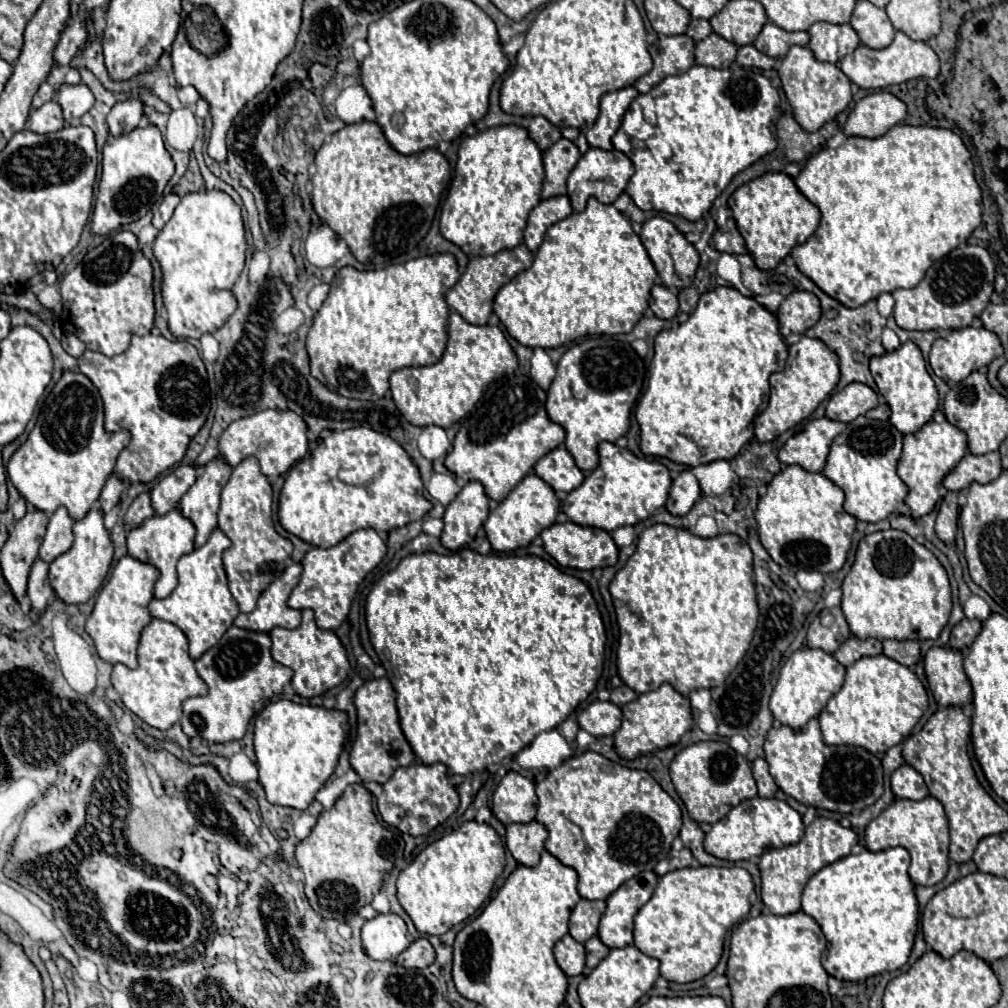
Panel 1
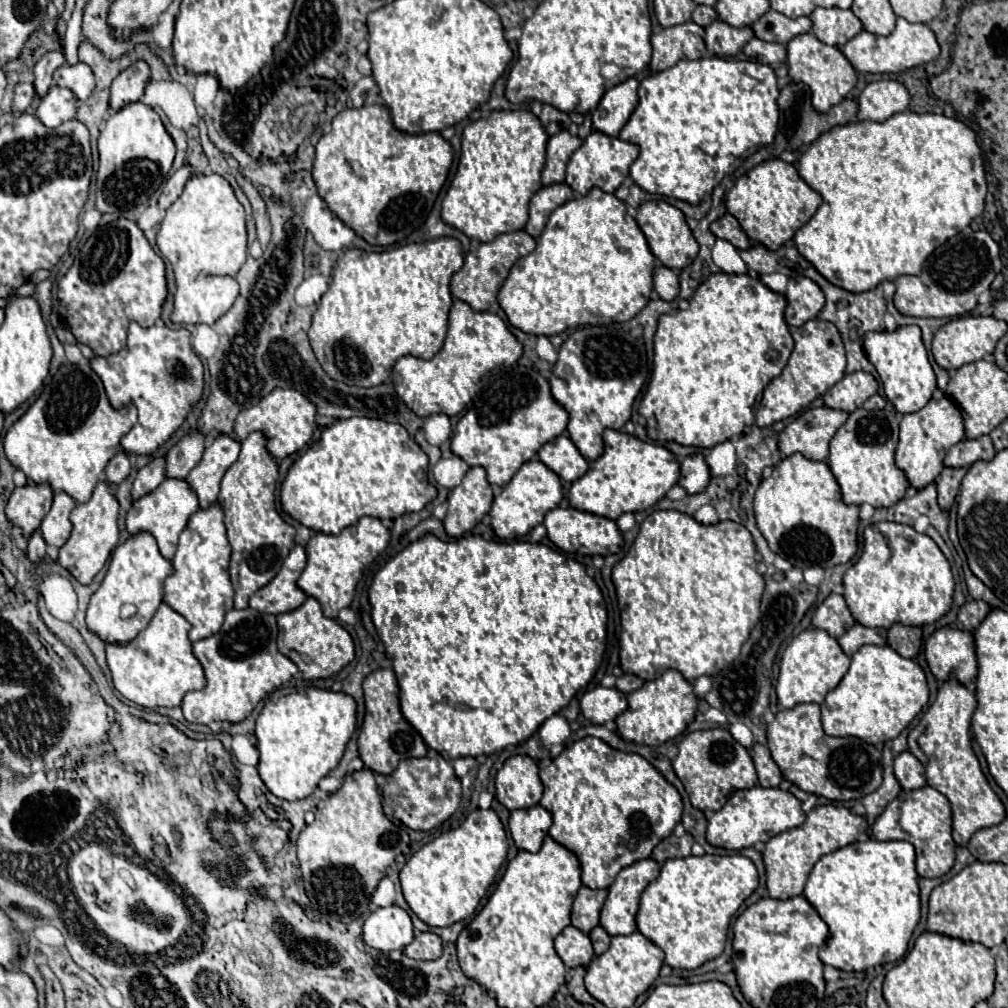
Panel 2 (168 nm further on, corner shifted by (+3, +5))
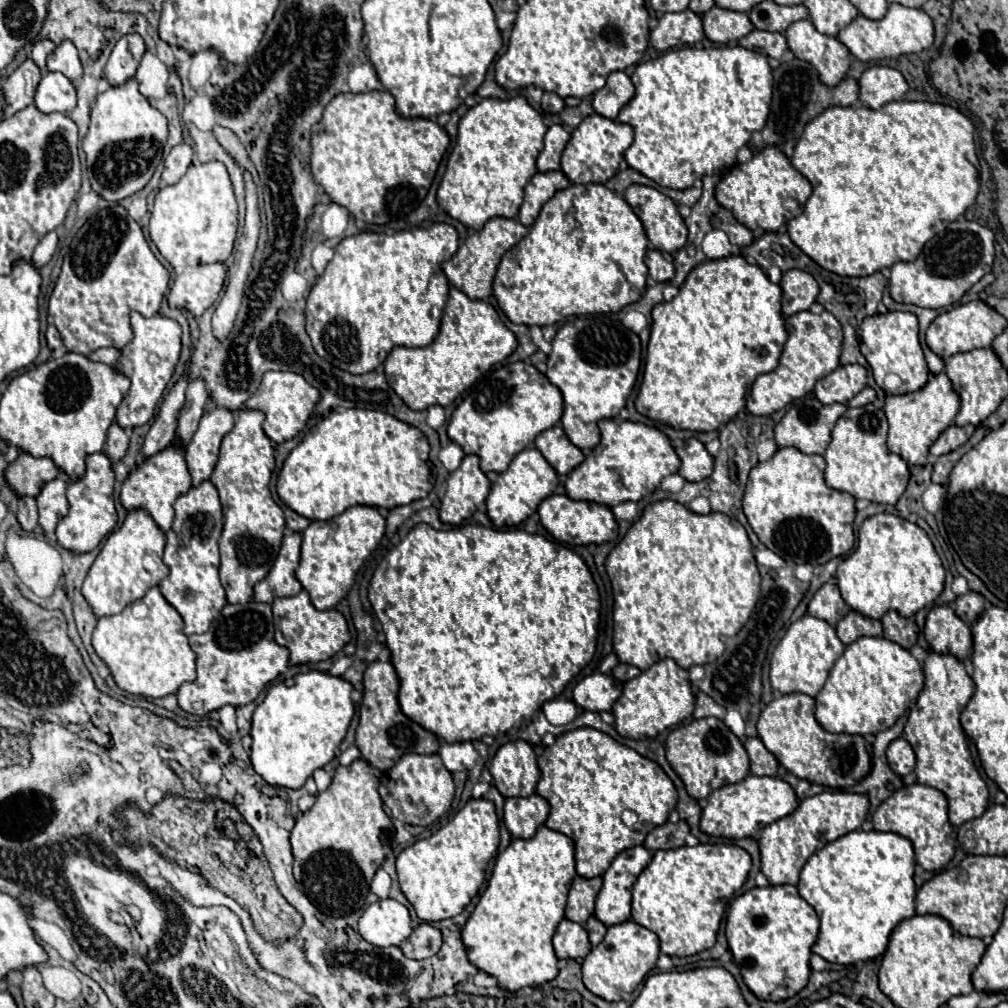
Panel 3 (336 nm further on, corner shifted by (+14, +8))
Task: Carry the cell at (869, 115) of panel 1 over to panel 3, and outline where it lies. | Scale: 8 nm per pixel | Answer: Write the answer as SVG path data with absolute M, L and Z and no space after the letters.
M881 64L869 66L859 78L859 86L859 100L867 108L881 108L889 100L901 100L909 88L899 70Z

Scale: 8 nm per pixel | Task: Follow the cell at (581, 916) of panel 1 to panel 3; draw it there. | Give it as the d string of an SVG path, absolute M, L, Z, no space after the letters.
M577 876L573 880L573 886L569 890L569 898L567 898L567 908L565 908L565 918L577 922L577 924L585 924L587 918L593 914L595 908L595 898L601 890L603 880L597 878L581 878Z

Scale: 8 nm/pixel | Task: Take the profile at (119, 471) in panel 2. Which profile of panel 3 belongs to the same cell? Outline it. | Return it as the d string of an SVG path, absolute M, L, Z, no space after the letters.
M113 422L109 432L107 432L105 454L111 460L121 460L125 456L125 452L127 452L127 446L129 446L129 434L117 422Z

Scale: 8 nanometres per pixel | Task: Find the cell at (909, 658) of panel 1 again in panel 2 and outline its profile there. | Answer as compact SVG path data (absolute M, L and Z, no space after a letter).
M892 625L888 629L888 645L906 659L914 659L922 645L922 631L920 627L906 627L906 625Z

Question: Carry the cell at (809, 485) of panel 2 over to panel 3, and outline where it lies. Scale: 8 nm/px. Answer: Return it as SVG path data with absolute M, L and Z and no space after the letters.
M779 448L767 462L759 462L749 472L749 480L743 496L743 512L753 532L759 536L759 540L769 550L779 554L787 564L809 562L813 566L819 566L837 556L847 554L855 544L855 536L853 536L855 498L847 492L829 488L823 480L823 470L825 470L823 456L819 454L809 456L797 448Z

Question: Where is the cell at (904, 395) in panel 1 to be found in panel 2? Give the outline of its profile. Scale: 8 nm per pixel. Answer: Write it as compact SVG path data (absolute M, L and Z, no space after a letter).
M916 325L900 327L892 333L868 333L864 335L864 349L870 359L870 363L876 367L880 381L884 385L888 401L892 401L894 409L902 415L920 411L936 391L936 375L932 371L932 365L928 361L928 353L922 345L920 329Z

